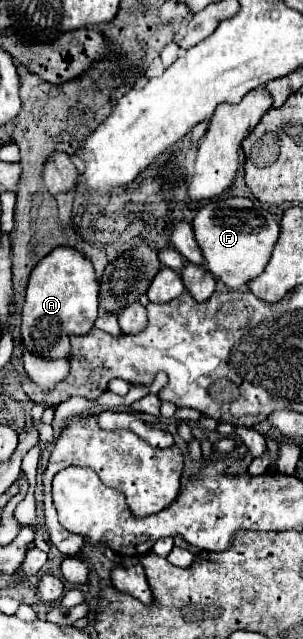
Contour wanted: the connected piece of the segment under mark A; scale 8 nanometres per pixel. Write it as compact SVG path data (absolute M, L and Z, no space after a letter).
M57 246L37 262L23 302L23 346L43 358L67 358L71 334L87 334L97 318L99 282L89 258L69 246Z

